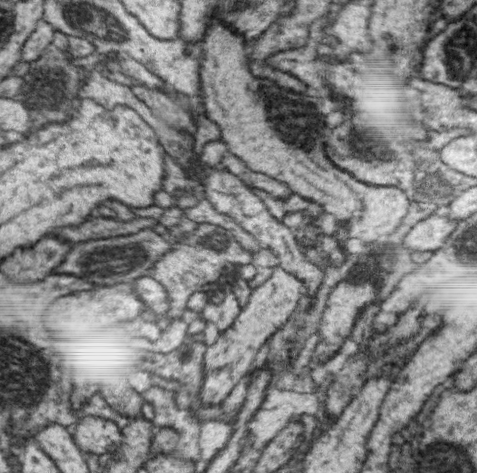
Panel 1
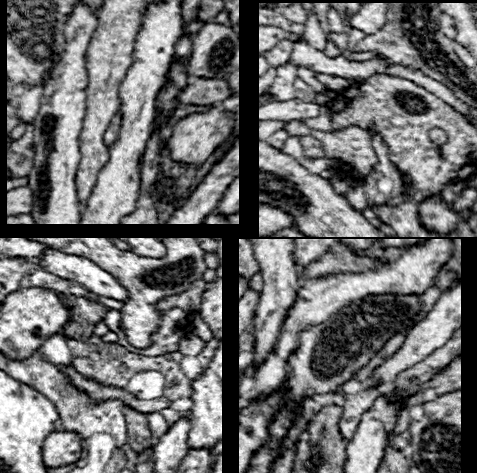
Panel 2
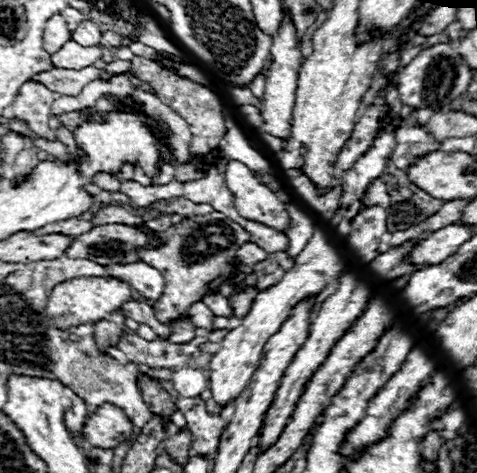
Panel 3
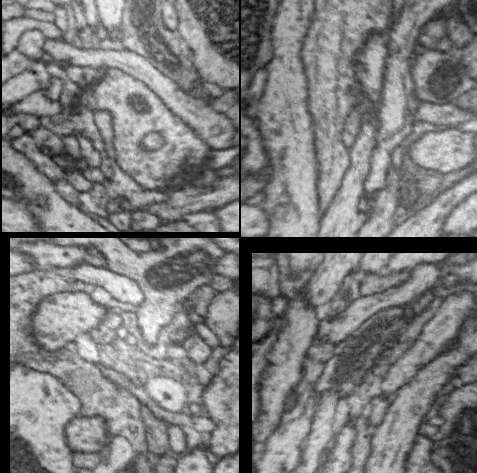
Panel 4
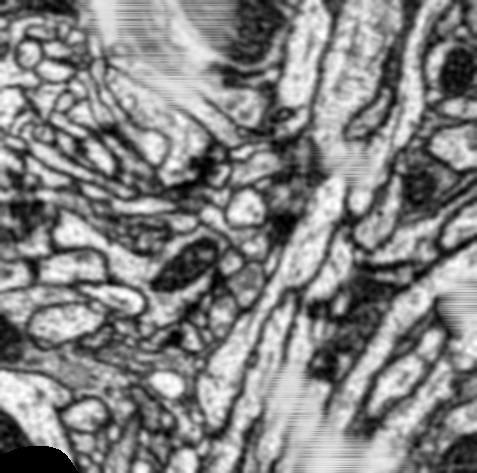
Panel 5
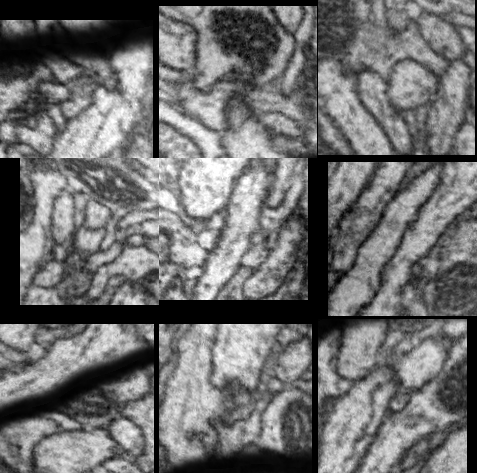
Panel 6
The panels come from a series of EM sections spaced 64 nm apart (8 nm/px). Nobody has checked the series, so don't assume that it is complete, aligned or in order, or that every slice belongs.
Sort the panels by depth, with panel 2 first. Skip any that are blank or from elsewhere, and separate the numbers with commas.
2, 4, 5, 3, 6, 1

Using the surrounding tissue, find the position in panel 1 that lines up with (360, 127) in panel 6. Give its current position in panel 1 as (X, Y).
(37, 466)

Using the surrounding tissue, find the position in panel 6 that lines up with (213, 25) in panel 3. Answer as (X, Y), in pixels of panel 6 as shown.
(236, 36)

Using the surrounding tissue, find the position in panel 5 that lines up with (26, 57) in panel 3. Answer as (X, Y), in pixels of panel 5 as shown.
(2, 72)

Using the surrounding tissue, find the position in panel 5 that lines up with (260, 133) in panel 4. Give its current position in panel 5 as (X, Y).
(258, 129)

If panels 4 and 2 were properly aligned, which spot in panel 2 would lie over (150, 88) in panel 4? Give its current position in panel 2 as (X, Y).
(426, 90)

